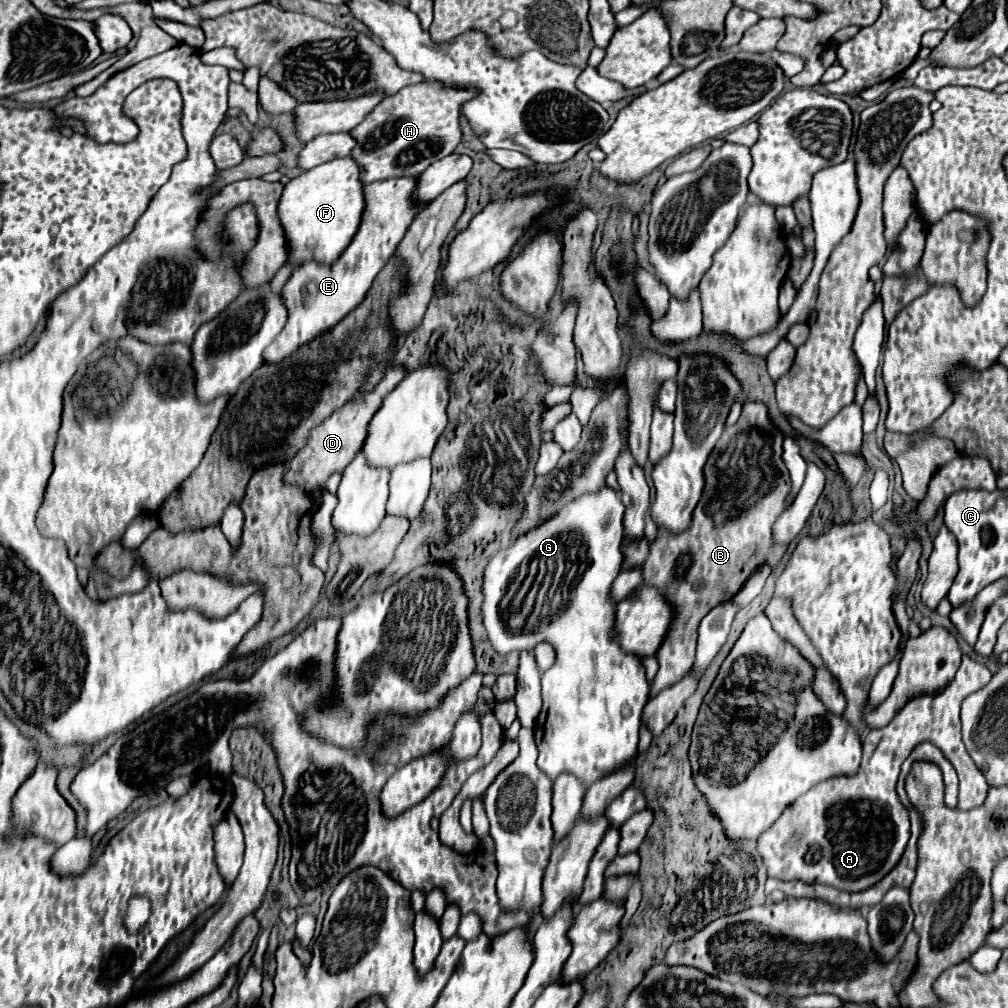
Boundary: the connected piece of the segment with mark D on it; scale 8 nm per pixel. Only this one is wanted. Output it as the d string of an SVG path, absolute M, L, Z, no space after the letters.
M402 366L386 368L384 378L368 394L352 400L344 408L340 408L332 416L328 416L322 424L312 428L308 434L306 446L288 462L286 482L302 484L306 490L312 490L312 488L324 486L330 474L342 472L346 468L346 464L350 464L350 460L354 460L354 456L360 452L360 448L368 436L368 424L370 424L372 416L376 414L376 410L380 408L384 396L390 394L394 390L394 386L398 386L404 380L406 374L408 374L406 368L402 368Z

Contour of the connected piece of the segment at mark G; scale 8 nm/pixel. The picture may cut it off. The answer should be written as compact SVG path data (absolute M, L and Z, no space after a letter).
M604 486L598 492L580 494L546 522L522 534L510 548L498 552L486 566L482 612L492 648L498 654L508 654L512 650L532 650L538 642L548 642L556 652L552 668L542 676L544 708L542 722L536 726L536 764L552 780L562 772L570 772L590 786L636 756L640 718L650 698L650 684L642 658L626 654L616 634L616 602L610 590L624 560L620 550L622 514L624 504L614 488Z

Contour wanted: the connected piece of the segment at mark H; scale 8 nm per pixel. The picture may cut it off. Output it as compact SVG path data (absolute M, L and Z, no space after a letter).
M424 80L386 96L362 124L350 131L356 140L352 158L360 166L362 182L398 176L420 176L432 162L448 156L462 140L462 104L476 98L476 88L446 88L442 82Z

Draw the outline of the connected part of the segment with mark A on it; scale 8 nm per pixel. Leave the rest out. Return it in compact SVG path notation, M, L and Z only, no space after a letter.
M964 656L962 666L956 672L956 678L952 680L952 684L948 684L948 688L936 694L922 694L908 700L906 706L898 710L898 714L892 718L888 726L872 730L862 742L862 762L856 774L834 776L816 784L810 792L794 800L792 806L788 806L782 812L782 816L758 838L758 854L764 866L768 868L768 876L778 878L778 880L830 884L846 892L862 892L874 886L876 882L880 882L898 864L910 838L910 818L908 818L906 806L902 806L902 802L898 800L896 780L898 780L902 762L908 758L914 746L922 742L936 744L942 750L942 754L950 760L950 764L958 768L958 776L962 780L962 806L958 806L958 810L970 810L970 808L982 806L988 792L988 784L982 772L974 768L968 752L964 750L964 742L960 734L960 704L968 694L984 688L990 682L990 678L992 674L986 666Z

